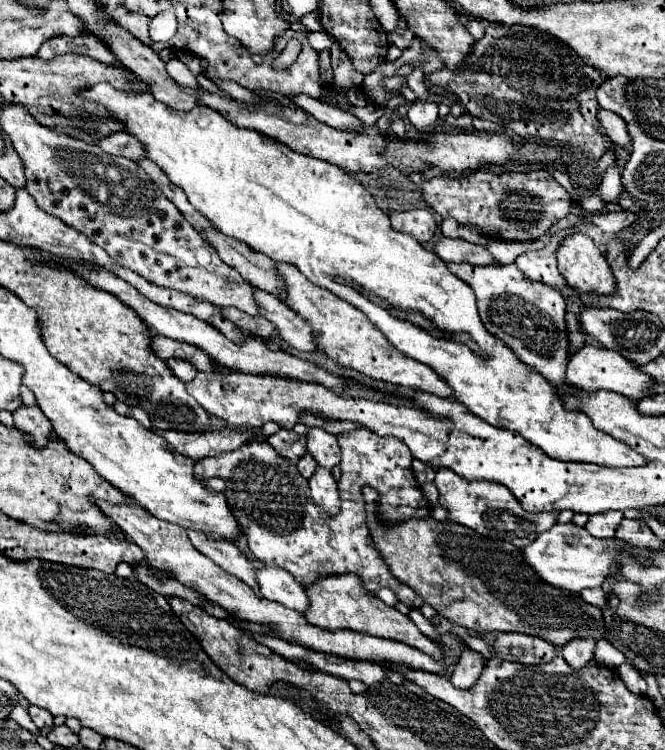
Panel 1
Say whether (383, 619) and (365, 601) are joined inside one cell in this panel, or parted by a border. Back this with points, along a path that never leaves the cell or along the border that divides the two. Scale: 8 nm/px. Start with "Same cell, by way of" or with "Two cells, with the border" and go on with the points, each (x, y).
Same cell, by way of (373, 610)

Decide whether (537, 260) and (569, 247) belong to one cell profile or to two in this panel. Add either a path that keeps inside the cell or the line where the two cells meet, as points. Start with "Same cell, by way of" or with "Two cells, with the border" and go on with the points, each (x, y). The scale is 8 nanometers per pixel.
Two cells, with the border (572, 291), (571, 284), (559, 273), (556, 248), (567, 235), (572, 235), (578, 231)

